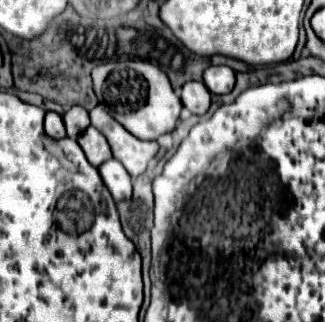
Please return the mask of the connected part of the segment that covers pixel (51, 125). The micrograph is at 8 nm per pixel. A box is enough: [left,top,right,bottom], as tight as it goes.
[44,113,66,139]

